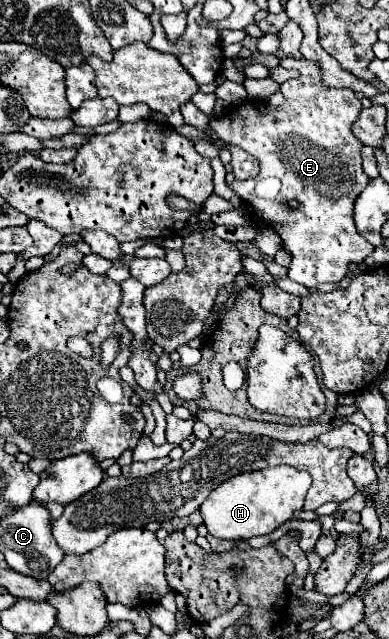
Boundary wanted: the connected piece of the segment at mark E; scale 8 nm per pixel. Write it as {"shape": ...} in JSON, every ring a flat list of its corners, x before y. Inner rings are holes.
{"shape":[[282,57,280,65,284,69,298,71,296,77,282,83,284,105,272,107,266,101,244,101,232,109,228,109,222,117,210,119,210,129,214,135,224,143,236,143,246,153,258,159,260,173,254,179,238,181,234,179,228,187,238,193,238,197,250,207,250,211,260,219,260,227,272,227,282,243,284,249,292,255,288,277,302,283,310,291,316,289,320,283,328,281,342,281,348,273,348,263,362,263,372,251,370,245,354,227,354,201,368,185,371,178,363,174,362,157,360,149,362,143,352,133,352,123,356,121,362,105,356,93,348,87,326,87,322,83,320,65,308,59,294,59],[296,199,298,207,288,207,288,201]]}

